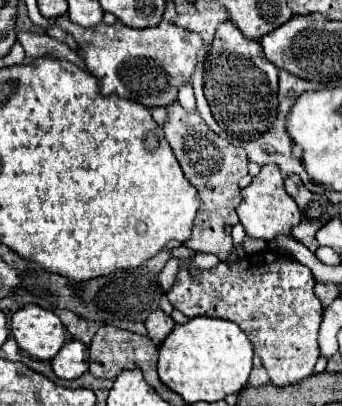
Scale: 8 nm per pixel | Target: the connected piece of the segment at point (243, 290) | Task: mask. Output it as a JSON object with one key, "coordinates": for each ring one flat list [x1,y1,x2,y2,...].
{"coordinates":[[255,253,247,255,245,259,239,261,239,265,225,265,219,263,213,269,201,271,201,269,181,269,177,275,175,285,167,293,171,305,185,313,187,317,219,317,219,319,229,319,241,327,241,331,249,337,253,343,255,353,261,357,261,363,271,379,273,385,283,387,283,385,295,385,303,379,307,379,313,373,313,365,319,359,319,345,317,345,317,329,321,323,323,307,319,299,313,293,315,279,309,271,309,267,301,265,299,261,287,259,287,257,271,257,271,253]]}

